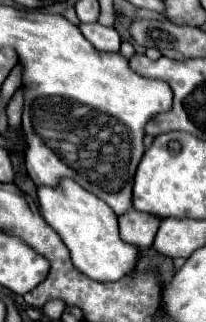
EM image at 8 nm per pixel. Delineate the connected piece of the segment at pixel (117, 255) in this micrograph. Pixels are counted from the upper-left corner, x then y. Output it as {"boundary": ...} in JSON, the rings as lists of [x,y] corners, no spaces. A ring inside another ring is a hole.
{"boundary":[[[65,179],[59,187],[37,187],[43,219],[59,233],[71,253],[71,261],[93,281],[119,281],[135,269],[139,249],[121,241],[117,215],[93,193],[79,187],[73,179]]]}

